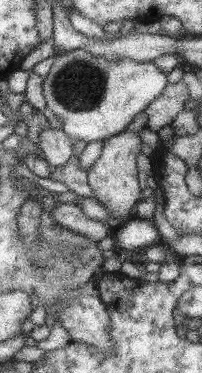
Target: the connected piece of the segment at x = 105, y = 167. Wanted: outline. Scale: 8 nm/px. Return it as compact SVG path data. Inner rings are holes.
M123 130L116 136L106 138L100 157L87 169L87 182L90 191L94 193L94 199L102 204L108 212L108 217L122 225L126 221L126 215L134 207L134 203L140 199L140 187L136 181L136 155L142 147L138 132Z

